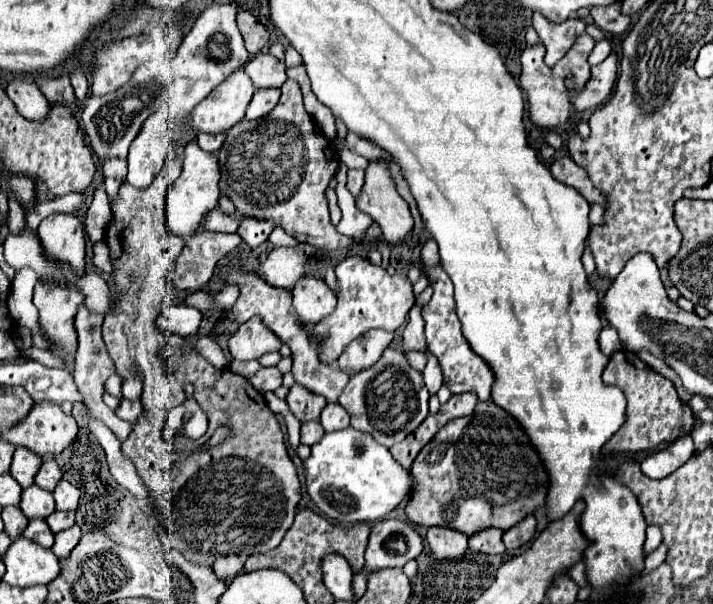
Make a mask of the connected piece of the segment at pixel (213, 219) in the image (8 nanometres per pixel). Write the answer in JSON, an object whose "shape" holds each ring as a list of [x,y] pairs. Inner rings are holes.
{"shape":[[[211,209],[211,211],[203,217],[201,229],[199,229],[199,231],[223,231],[223,233],[235,233],[237,227],[239,227],[237,215],[235,215],[235,219],[233,219],[233,217],[225,215],[225,213],[219,211],[219,209]]]}

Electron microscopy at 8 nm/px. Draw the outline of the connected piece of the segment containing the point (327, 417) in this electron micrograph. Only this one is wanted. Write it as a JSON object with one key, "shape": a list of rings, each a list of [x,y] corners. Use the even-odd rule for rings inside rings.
{"shape":[[[327,403],[321,413],[321,425],[325,431],[339,431],[349,427],[349,413],[339,403]]]}

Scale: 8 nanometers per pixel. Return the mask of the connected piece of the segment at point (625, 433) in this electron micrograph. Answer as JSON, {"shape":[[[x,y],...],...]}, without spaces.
{"shape":[[[617,351],[611,355],[605,371],[603,371],[603,383],[619,387],[627,397],[627,415],[621,429],[611,437],[611,441],[605,443],[603,455],[619,453],[619,451],[647,451],[655,449],[661,441],[675,441],[677,437],[683,437],[693,427],[693,411],[691,407],[679,399],[675,385],[653,371],[647,363],[643,363],[637,353],[631,351]]]}

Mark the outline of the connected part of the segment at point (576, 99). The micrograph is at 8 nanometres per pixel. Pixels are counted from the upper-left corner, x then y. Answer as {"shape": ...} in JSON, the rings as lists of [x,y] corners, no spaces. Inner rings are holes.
{"shape":[[[611,51],[611,55],[603,63],[591,67],[591,79],[585,85],[585,89],[581,93],[573,93],[571,101],[575,109],[585,111],[601,107],[609,99],[615,79],[617,79],[617,53]]]}

